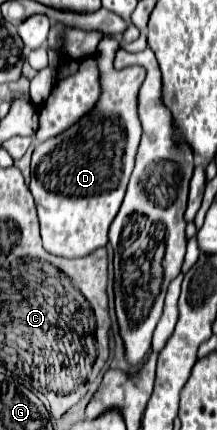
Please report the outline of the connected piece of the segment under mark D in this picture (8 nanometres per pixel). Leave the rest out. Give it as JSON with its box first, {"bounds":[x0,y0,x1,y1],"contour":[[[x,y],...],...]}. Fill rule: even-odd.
{"bounds":[30,39,146,257],"contour":[[[104,39],[98,45],[98,65],[102,69],[102,97],[94,109],[94,113],[86,115],[82,121],[72,125],[68,131],[60,133],[54,139],[48,139],[40,145],[36,145],[32,155],[32,181],[30,191],[36,199],[38,207],[38,219],[40,219],[40,233],[44,241],[44,249],[58,257],[86,257],[98,247],[108,245],[108,229],[120,209],[120,203],[126,193],[128,177],[134,167],[134,155],[136,147],[140,143],[140,121],[136,113],[136,95],[144,81],[146,71],[142,67],[128,67],[122,71],[116,71],[112,67],[114,55],[118,51],[116,39]]]}

